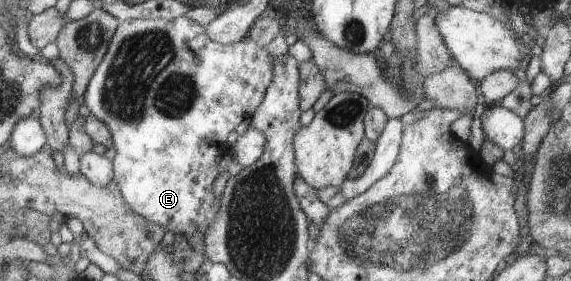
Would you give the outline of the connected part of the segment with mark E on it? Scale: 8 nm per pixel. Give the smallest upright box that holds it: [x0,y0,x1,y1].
[82,16,276,245]

